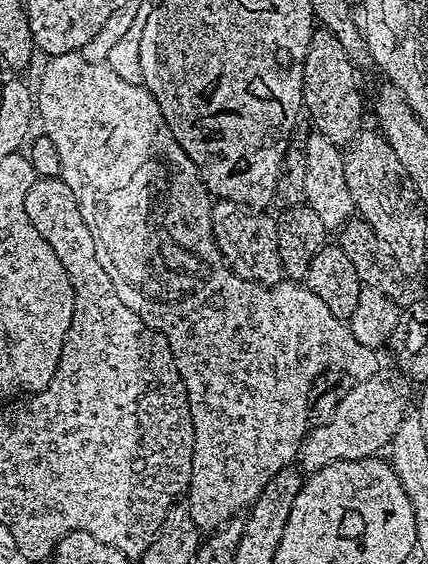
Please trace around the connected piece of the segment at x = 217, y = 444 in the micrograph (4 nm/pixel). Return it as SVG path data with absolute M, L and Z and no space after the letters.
M78 51L50 56L46 62L47 68L44 69L43 76L39 79L39 87L37 86L37 119L40 124L43 122L42 134L47 135L49 141L53 141L53 146L61 156L59 175L65 181L65 185L73 189L77 197L77 205L81 205L81 217L85 217L85 225L89 225L89 233L93 233L93 245L97 245L97 261L101 261L101 269L109 273L109 281L113 281L113 289L117 289L121 301L125 301L125 305L129 305L129 309L133 309L133 313L137 313L137 317L141 317L145 325L149 325L157 333L161 333L165 341L169 341L169 349L173 353L175 363L183 378L187 399L191 402L191 420L195 440L193 441L189 514L195 530L195 538L202 544L212 540L220 530L239 524L245 517L245 513L253 509L257 497L261 497L261 493L265 493L269 485L280 482L284 478L283 470L294 464L297 437L313 415L311 380L315 378L324 364L330 361L340 367L350 367L358 382L376 384L378 381L383 381L379 379L396 378L395 363L383 347L366 343L360 336L356 336L351 322L333 313L333 309L329 309L329 305L316 299L314 294L304 293L299 289L283 289L280 295L266 299L258 286L238 279L226 270L219 271L218 265L215 264L217 251L213 246L211 234L209 200L194 167L187 159L185 152L177 145L177 137L173 137L173 129L169 129L157 101L142 83L132 85L130 81L117 77L117 73L113 73L113 69L109 69L106 62L93 64L85 61Z

